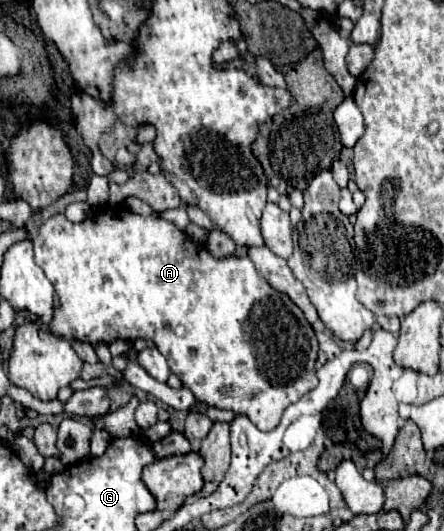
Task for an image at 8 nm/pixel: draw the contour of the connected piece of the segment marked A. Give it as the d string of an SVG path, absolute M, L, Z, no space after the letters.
M95 207L87 219L83 219L81 223L71 223L65 215L53 215L41 229L39 235L33 239L33 247L35 247L35 263L43 267L47 279L51 283L55 283L55 291L59 295L59 307L55 309L55 317L51 321L51 331L59 337L65 337L69 341L79 339L91 345L97 343L111 343L115 339L123 339L123 341L135 341L135 339L151 339L159 353L167 359L169 369L183 381L183 385L193 391L193 395L201 401L207 403L209 407L217 407L217 409L227 409L233 413L241 413L247 415L261 431L271 431L279 425L279 419L283 415L283 411L293 405L295 401L299 401L305 393L309 393L311 389L317 387L317 375L315 375L315 359L317 359L317 337L313 333L313 327L307 323L307 319L303 317L303 311L283 293L279 293L277 289L273 289L263 275L259 275L259 271L255 271L255 265L251 263L249 257L223 257L223 259L215 259L207 249L201 249L199 245L195 245L175 223L163 219L163 217L141 217L125 207Z

